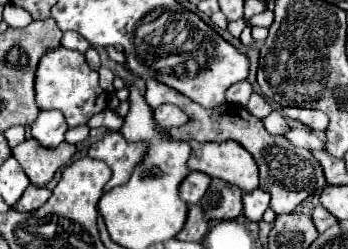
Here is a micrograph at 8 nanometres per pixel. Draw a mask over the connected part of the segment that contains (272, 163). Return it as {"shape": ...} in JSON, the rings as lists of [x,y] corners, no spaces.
{"shape":[[[147,81],[147,93],[145,93],[145,101],[155,109],[161,103],[173,103],[177,105],[183,113],[189,115],[189,123],[181,125],[181,127],[173,127],[169,129],[171,137],[177,141],[187,141],[187,139],[195,139],[195,141],[239,141],[239,145],[243,145],[255,159],[257,167],[259,167],[259,177],[261,177],[261,189],[265,189],[271,195],[271,209],[281,215],[281,213],[291,213],[305,197],[309,197],[315,191],[321,191],[327,183],[323,177],[323,169],[321,165],[317,165],[317,159],[311,155],[311,151],[295,147],[289,139],[285,137],[273,137],[267,133],[267,129],[263,127],[263,121],[255,115],[251,115],[245,107],[241,105],[229,105],[223,103],[217,109],[205,109],[201,105],[197,105],[195,101],[189,101],[189,97],[177,93],[175,89],[161,85],[159,81]]]}

